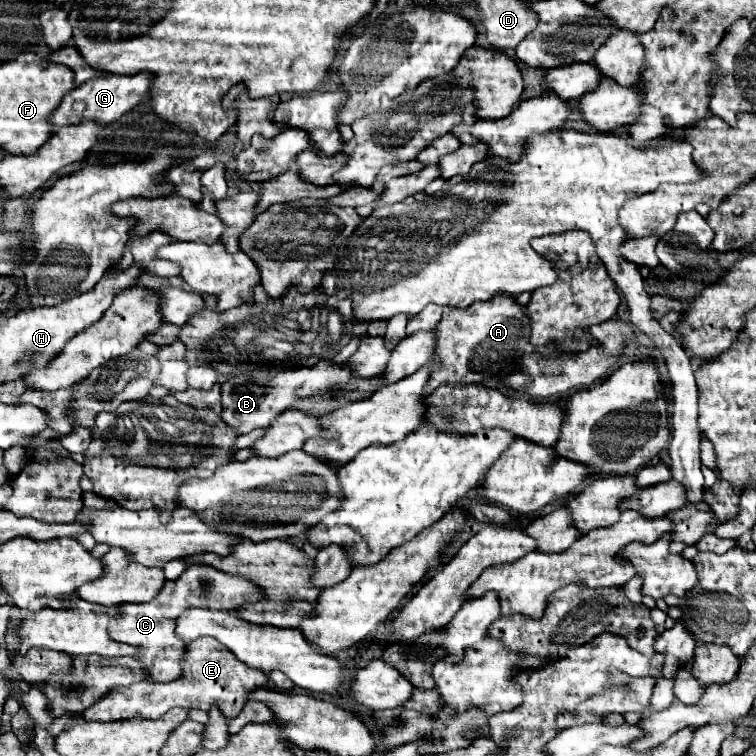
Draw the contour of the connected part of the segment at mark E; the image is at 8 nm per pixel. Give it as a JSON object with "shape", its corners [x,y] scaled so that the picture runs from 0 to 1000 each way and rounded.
{"shape":[[[270,841],[249,852],[249,860],[243,868],[243,892],[238,894],[238,899],[222,902],[222,905],[185,899],[175,907],[153,907],[127,931],[111,939],[108,947],[114,952],[161,952],[161,950],[175,950],[175,947],[212,950],[230,934],[265,937],[275,942],[278,934],[286,931],[299,950],[310,950],[312,944],[317,944],[317,937],[323,937],[328,921],[336,913],[349,910],[352,905],[354,905],[352,889],[331,884],[328,878],[317,876],[288,847],[280,847],[280,841]]]}

